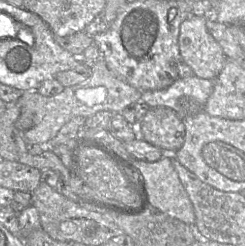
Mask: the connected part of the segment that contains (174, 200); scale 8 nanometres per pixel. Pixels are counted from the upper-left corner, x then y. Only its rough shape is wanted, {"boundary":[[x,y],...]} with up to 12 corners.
{"boundary":[[172,155],[130,160],[152,210],[195,226],[193,204]]}

